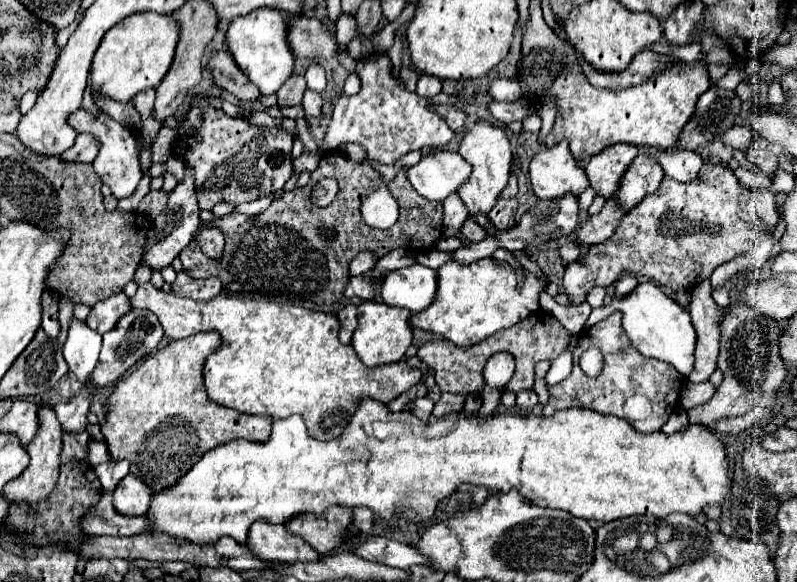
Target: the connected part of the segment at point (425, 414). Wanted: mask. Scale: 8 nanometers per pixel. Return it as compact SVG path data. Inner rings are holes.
M413 398L407 404L409 412L413 412L421 420L427 420L429 418L429 414L433 412L433 406L435 406L435 402L431 398Z

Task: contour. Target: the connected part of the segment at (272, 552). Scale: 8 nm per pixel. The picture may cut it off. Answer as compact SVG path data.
M255 522L247 546L269 562L315 562L319 558L299 536L289 534L285 526L271 526L271 522Z

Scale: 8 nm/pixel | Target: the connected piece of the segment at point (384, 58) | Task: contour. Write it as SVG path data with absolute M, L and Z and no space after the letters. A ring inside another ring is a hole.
M369 54L361 58L357 62L355 72L363 82L363 88L359 94L345 96L343 102L335 104L331 122L327 126L327 134L319 148L321 152L335 150L341 144L353 142L365 148L369 160L393 164L399 156L411 150L443 150L447 142L453 138L453 132L447 126L447 122L427 110L427 98L411 94L397 84L397 80L391 76L391 60L387 54Z

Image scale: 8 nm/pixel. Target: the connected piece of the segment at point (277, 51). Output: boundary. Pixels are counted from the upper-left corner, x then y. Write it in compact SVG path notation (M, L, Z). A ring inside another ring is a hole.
M259 8L229 22L225 34L227 52L233 56L239 70L243 70L243 74L247 74L247 78L261 90L261 94L277 92L285 84L285 80L293 74L293 54L287 46L289 18L293 18L293 14L273 8Z

